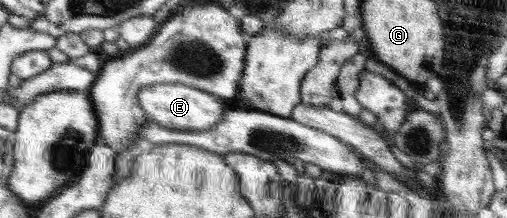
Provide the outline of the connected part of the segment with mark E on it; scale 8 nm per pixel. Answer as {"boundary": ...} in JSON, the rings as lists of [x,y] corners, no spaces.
{"boundary":[[[178,82],[144,86],[137,93],[137,99],[149,120],[176,130],[208,130],[222,120],[225,111],[219,97]]]}

